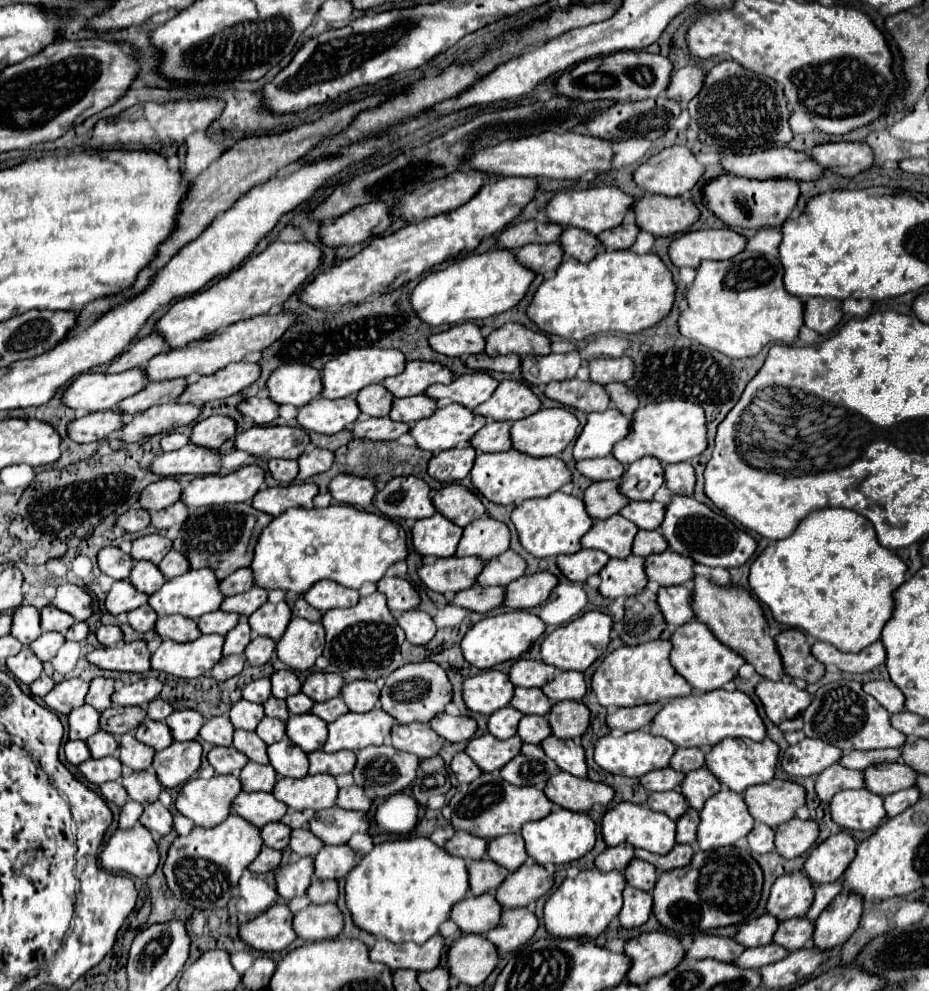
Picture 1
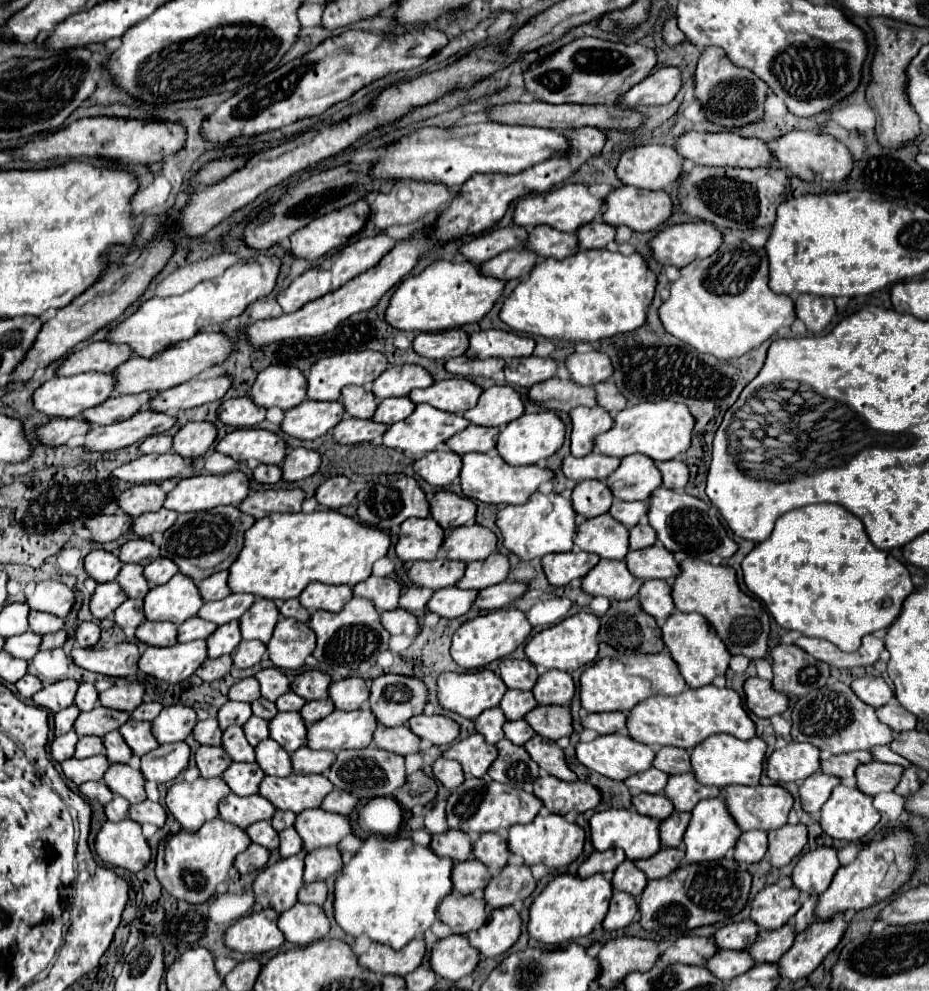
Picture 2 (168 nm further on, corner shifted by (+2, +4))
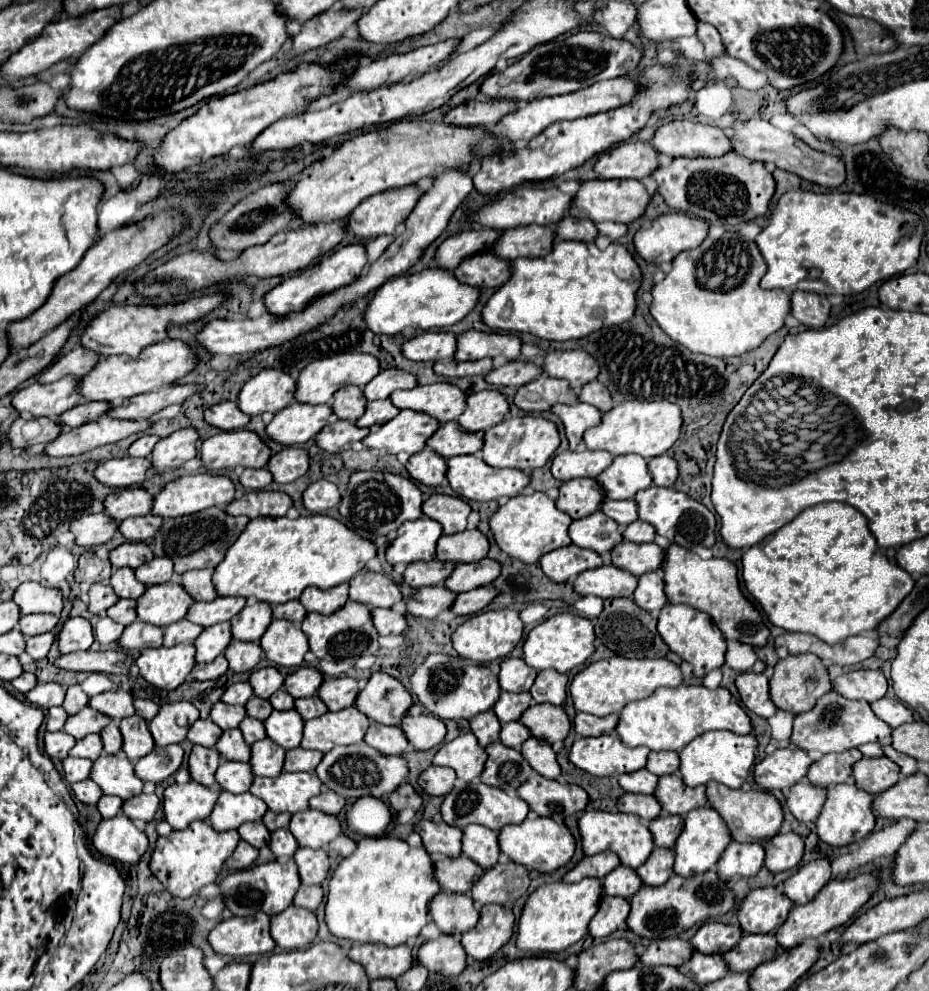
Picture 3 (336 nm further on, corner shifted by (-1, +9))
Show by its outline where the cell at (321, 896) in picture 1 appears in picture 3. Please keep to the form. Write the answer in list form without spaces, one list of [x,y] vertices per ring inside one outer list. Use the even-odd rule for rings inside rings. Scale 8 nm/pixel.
[[[300,886],[294,896],[294,906],[306,908],[314,912],[322,902],[322,888],[320,886]]]

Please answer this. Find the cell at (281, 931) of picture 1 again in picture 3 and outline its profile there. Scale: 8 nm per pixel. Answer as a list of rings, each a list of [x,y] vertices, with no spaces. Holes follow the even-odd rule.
[[[254,914],[252,918],[228,918],[208,934],[208,942],[216,954],[250,956],[266,954],[276,948],[268,930],[268,914]]]

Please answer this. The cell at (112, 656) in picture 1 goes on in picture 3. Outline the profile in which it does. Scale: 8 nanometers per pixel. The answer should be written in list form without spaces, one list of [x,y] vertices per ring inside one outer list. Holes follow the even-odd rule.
[[[118,650],[110,652],[76,652],[66,654],[54,660],[56,668],[72,670],[72,672],[100,672],[100,674],[128,674],[126,654]]]

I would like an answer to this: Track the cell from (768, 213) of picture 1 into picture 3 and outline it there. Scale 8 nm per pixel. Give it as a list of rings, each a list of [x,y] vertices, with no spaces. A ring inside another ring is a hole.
[[[728,152],[718,158],[674,158],[668,166],[660,166],[652,172],[658,188],[656,192],[664,202],[686,214],[698,216],[706,222],[730,224],[754,220],[764,216],[774,194],[776,182],[772,174],[760,162],[748,162],[736,152]]]

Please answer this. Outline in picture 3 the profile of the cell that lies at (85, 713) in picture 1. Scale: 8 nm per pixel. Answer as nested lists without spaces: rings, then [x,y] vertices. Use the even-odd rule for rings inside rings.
[[[50,708],[50,710],[48,710],[48,718],[46,718],[46,730],[48,730],[48,732],[58,732],[58,730],[62,730],[66,718],[68,718],[68,714],[66,714],[64,708]]]

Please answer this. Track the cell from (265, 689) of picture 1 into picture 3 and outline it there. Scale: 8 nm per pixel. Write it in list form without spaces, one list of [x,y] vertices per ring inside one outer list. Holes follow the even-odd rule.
[[[238,682],[238,684],[232,684],[226,688],[226,692],[222,694],[222,702],[244,706],[250,696],[252,696],[252,688],[248,686],[248,682]]]

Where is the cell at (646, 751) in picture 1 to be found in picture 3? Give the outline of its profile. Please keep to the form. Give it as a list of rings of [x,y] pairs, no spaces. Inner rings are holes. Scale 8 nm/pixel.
[[[616,736],[578,738],[568,754],[570,762],[592,776],[620,776],[646,766],[648,748],[628,748]]]

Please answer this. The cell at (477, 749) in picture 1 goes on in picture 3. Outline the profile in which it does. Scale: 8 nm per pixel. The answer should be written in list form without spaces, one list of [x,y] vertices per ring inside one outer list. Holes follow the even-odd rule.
[[[472,732],[462,734],[452,742],[440,746],[436,756],[432,758],[432,766],[448,766],[460,780],[472,782],[484,768],[484,748],[478,746]]]

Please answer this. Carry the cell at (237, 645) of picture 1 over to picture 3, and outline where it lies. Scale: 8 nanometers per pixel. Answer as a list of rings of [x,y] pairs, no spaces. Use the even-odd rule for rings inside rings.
[[[220,622],[216,626],[204,628],[204,632],[194,640],[196,646],[196,662],[212,662],[218,654],[226,650],[230,644],[230,622]]]

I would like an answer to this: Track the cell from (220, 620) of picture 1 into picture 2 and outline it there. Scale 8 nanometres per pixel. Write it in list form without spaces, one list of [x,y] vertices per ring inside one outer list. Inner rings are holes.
[[[187,619],[181,627],[179,627],[179,641],[195,641],[195,639],[207,639],[213,631],[217,629],[217,623],[211,623],[207,619]]]

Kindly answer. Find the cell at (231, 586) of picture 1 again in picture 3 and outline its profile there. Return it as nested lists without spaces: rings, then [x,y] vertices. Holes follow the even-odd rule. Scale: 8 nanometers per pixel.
[[[188,570],[182,574],[180,584],[184,586],[184,590],[188,590],[194,602],[196,600],[208,602],[218,596],[212,586],[212,570]]]

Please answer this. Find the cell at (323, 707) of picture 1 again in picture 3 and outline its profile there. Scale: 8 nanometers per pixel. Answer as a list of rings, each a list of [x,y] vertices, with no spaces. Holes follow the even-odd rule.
[[[318,696],[298,698],[294,708],[300,712],[300,716],[302,716],[304,720],[312,720],[312,718],[318,718],[318,716],[322,716],[322,714],[328,712],[328,708],[324,706],[324,702],[322,702]]]

